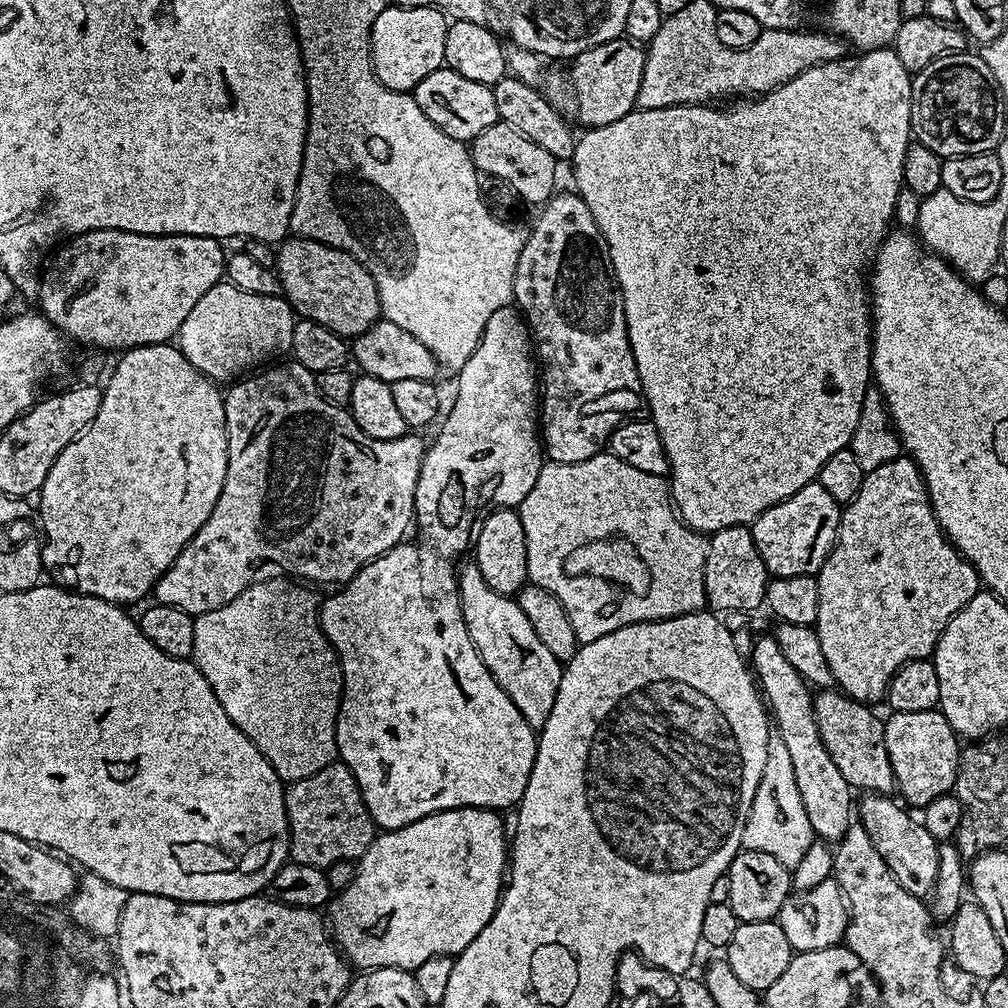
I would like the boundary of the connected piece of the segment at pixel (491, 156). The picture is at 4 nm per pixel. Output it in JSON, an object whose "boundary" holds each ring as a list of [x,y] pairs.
{"boundary":[[[498,122],[482,134],[478,134],[470,142],[472,154],[472,165],[476,167],[477,173],[502,178],[502,182],[510,182],[514,190],[518,190],[521,200],[525,205],[536,204],[543,206],[552,199],[557,191],[556,185],[556,161],[542,146],[534,146],[530,138],[526,138],[518,130],[514,130],[508,124]]]}

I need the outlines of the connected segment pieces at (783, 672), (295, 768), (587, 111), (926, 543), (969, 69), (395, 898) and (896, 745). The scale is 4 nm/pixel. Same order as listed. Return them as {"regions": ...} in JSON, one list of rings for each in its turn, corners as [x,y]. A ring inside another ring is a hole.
{"regions":[[[[775,635],[757,638],[750,664],[774,717],[775,729],[790,750],[791,761],[794,762],[794,779],[798,781],[798,794],[802,794],[802,806],[806,810],[806,818],[810,818],[812,831],[821,841],[839,842],[854,823],[854,790],[846,778],[842,778],[834,758],[830,756],[830,750],[826,750],[812,709],[813,689],[807,680],[800,677],[798,670],[786,662],[782,646],[778,646]]],[[[277,574],[274,578],[250,585],[226,605],[208,612],[201,611],[200,616],[197,615],[193,619],[192,662],[195,662],[204,676],[203,681],[216,694],[216,698],[226,710],[230,720],[254,742],[255,746],[270,762],[270,766],[278,773],[280,779],[285,782],[310,778],[310,774],[318,774],[318,770],[322,770],[326,765],[333,763],[336,752],[336,715],[340,709],[340,694],[344,686],[344,679],[340,673],[340,660],[336,657],[336,649],[324,637],[324,632],[320,628],[318,599],[316,600],[315,594],[311,591],[315,592],[311,587],[301,586],[295,579],[285,578],[283,575]]],[[[627,38],[602,42],[582,54],[570,64],[572,92],[576,95],[576,116],[588,128],[618,122],[627,112],[636,108],[638,86],[642,82],[645,49]]],[[[904,454],[894,462],[886,462],[886,466],[878,466],[878,470],[865,475],[862,490],[858,490],[856,497],[841,511],[836,545],[832,547],[832,552],[826,558],[824,565],[820,567],[816,581],[818,582],[818,618],[814,627],[822,642],[822,654],[826,654],[826,663],[830,665],[833,681],[838,685],[839,691],[866,705],[871,705],[872,700],[883,701],[887,697],[888,684],[892,680],[892,675],[902,665],[909,664],[911,660],[927,660],[935,653],[938,638],[946,630],[948,623],[956,617],[958,610],[966,606],[966,602],[977,599],[982,588],[980,575],[976,573],[972,563],[953,548],[940,528],[920,467]]],[[[965,50],[950,54],[950,58],[938,58],[912,76],[912,136],[915,143],[934,150],[942,158],[996,152],[1006,134],[1004,104],[1006,98],[1000,93],[994,70],[986,66],[983,55],[976,53],[975,56],[972,50]]],[[[451,808],[401,828],[381,831],[355,861],[356,873],[350,886],[339,889],[327,905],[330,935],[356,970],[414,970],[435,956],[455,958],[482,934],[482,926],[496,913],[509,864],[510,840],[504,830],[504,816],[491,808]]],[[[939,710],[892,712],[889,717],[884,720],[884,737],[896,787],[899,795],[904,795],[903,799],[909,805],[913,804],[913,809],[923,810],[939,796],[949,795],[955,789],[962,751],[961,741]]]]}

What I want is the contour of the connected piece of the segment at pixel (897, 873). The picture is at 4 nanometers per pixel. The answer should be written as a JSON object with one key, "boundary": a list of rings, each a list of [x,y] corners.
{"boundary":[[[888,794],[861,795],[858,800],[858,822],[870,834],[874,846],[878,846],[878,854],[882,854],[886,866],[890,866],[894,878],[898,878],[910,894],[931,897],[932,887],[938,878],[939,843],[926,830],[923,822],[911,816],[911,811],[904,812],[903,803],[895,804],[892,799]]]}

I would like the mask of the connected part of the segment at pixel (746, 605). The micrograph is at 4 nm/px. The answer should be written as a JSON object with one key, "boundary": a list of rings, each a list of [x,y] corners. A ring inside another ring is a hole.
{"boundary":[[[739,524],[711,533],[704,563],[704,598],[717,613],[752,612],[764,604],[770,573],[754,546],[751,527]]]}

